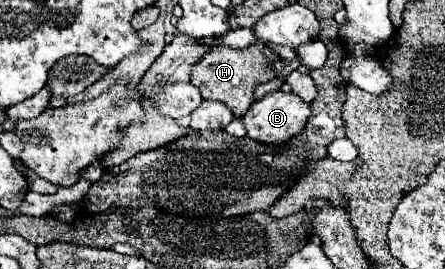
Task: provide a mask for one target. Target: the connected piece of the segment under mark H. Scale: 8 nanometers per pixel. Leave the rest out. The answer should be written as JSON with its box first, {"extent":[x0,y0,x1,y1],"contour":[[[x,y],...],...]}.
{"extent":[191,45,277,117],"contour":[[[215,45],[191,71],[191,83],[195,87],[199,87],[203,99],[213,99],[213,101],[221,101],[225,103],[235,117],[243,117],[245,111],[251,107],[253,103],[253,91],[257,85],[267,83],[271,79],[275,79],[275,71],[273,71],[273,63],[275,63],[277,55],[267,47],[267,45],[257,45],[257,55],[255,55],[255,47],[247,47],[247,49],[233,49],[233,47],[225,47],[225,45]]]}

